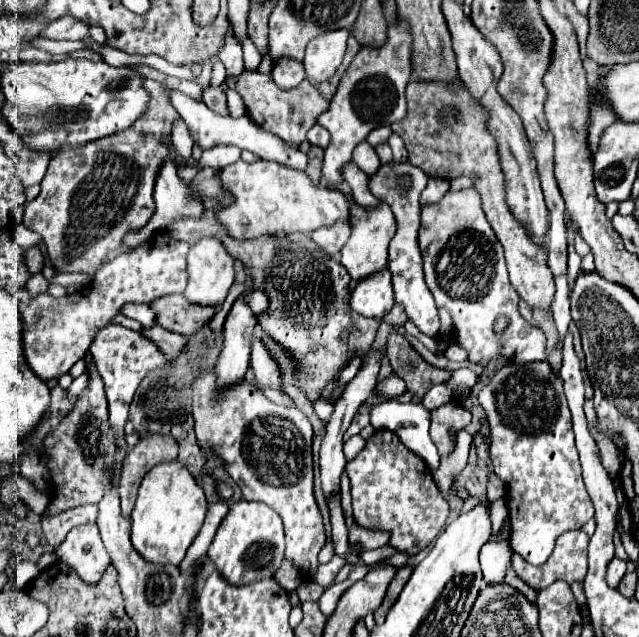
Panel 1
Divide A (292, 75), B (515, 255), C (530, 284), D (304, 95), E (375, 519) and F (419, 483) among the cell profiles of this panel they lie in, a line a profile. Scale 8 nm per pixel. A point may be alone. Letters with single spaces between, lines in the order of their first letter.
A
B C
D
E F

